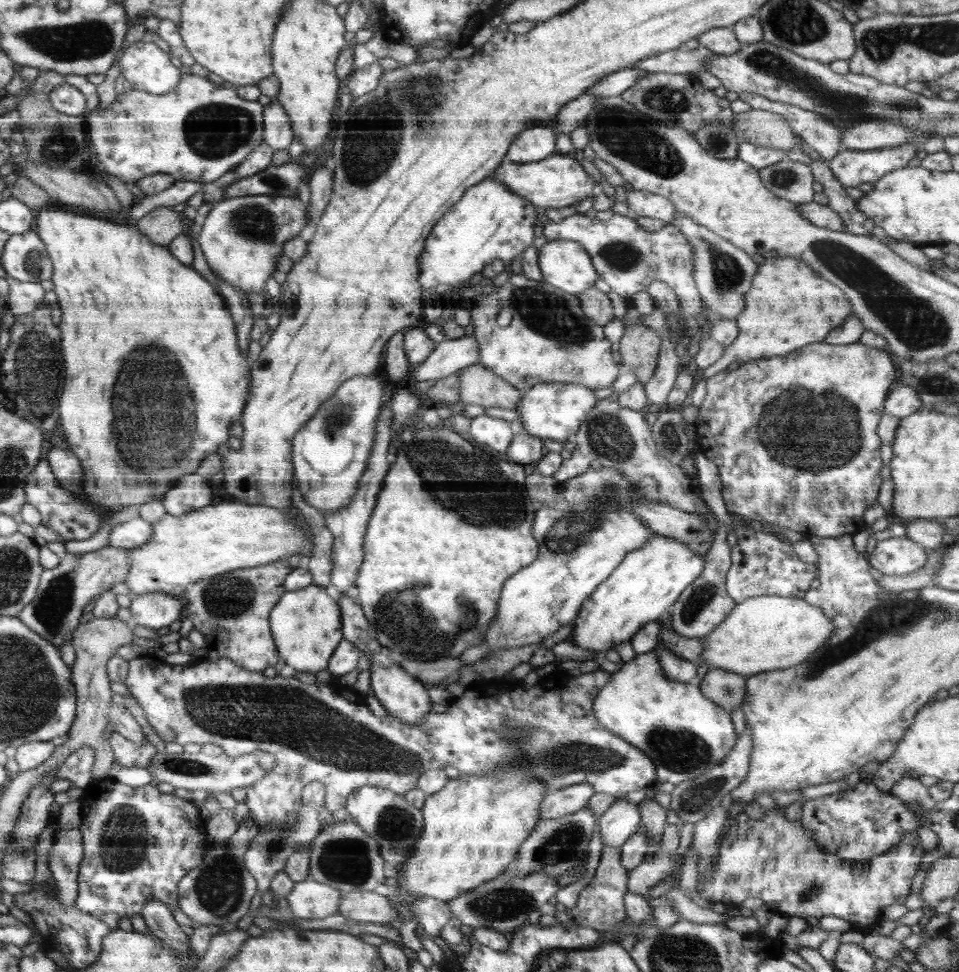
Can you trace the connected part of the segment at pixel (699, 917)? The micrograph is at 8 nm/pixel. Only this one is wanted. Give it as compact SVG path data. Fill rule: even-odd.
M670 890L664 895L666 898L672 900L672 906L678 914L680 921L694 922L696 924L718 924L724 923L727 919L733 916L732 911L729 913L717 913L710 910L709 907L702 908L694 901L690 901L688 897L680 890Z

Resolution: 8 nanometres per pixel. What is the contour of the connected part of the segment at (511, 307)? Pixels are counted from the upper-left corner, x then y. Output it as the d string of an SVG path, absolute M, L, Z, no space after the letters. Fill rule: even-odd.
M511 274L508 282L502 284L496 292L480 295L474 305L467 304L467 307L474 326L473 338L477 343L478 363L523 393L536 383L551 382L581 384L594 390L600 389L611 386L623 371L617 356L610 350L611 343L605 338L603 328L584 315L577 296L560 291L545 281L536 282L523 274ZM504 311L512 315L512 320L508 326L499 326L496 317Z

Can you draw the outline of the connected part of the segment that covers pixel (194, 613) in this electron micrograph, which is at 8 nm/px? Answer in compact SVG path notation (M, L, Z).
M300 553L278 559L273 563L266 563L256 567L242 567L224 574L210 576L207 579L200 579L190 584L184 600L186 601L187 618L192 620L193 628L198 630L206 642L208 642L208 654L206 659L209 661L218 658L229 658L232 662L240 664L242 668L249 671L262 672L269 666L275 666L278 662L279 652L271 636L269 628L269 614L280 596L286 591L284 581L286 576L305 563L305 559Z

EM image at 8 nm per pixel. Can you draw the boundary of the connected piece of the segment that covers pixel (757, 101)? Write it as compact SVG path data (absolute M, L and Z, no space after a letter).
M740 92L738 98L750 104L752 109L764 109L775 115L784 116L795 134L812 146L825 161L830 161L839 154L842 131L820 114L793 104L768 100L754 92Z

